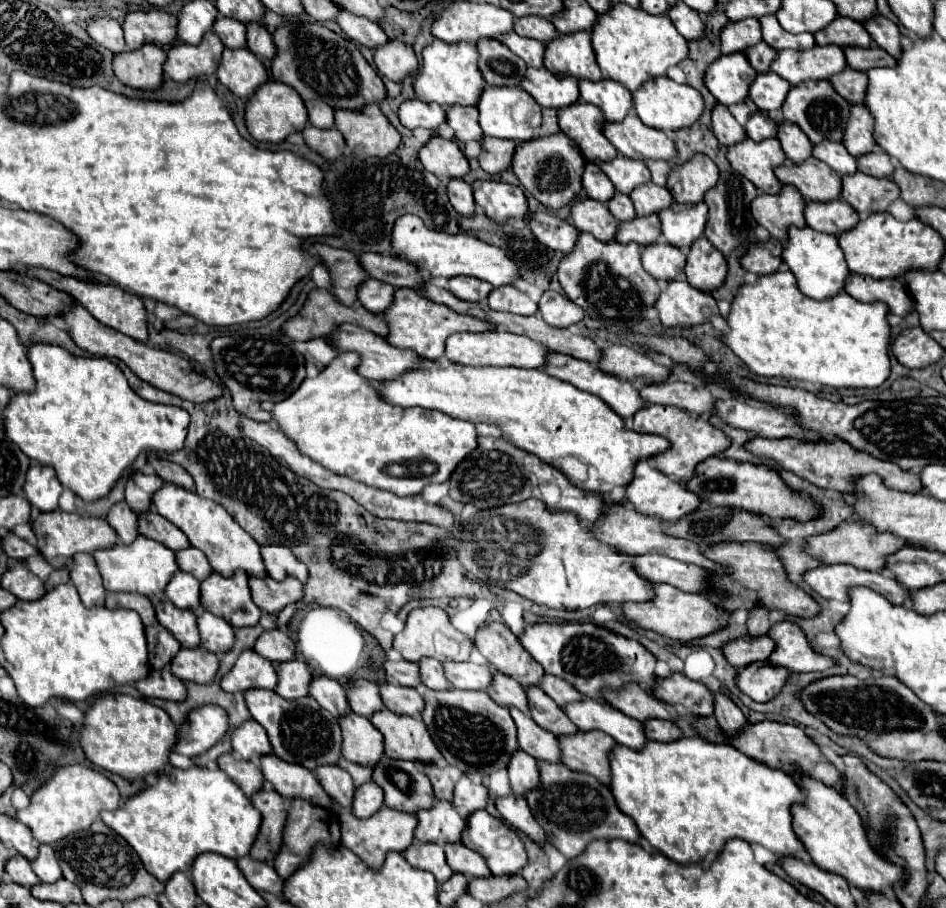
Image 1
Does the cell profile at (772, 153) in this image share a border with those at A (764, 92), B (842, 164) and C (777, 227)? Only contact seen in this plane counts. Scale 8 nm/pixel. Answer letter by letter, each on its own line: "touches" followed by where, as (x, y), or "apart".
A: apart
B: apart
C: touches (772, 194)

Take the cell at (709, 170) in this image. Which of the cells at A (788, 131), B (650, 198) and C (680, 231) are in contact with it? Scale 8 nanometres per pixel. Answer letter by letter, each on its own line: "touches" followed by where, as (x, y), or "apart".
A: apart
B: touches (671, 194)
C: touches (689, 203)

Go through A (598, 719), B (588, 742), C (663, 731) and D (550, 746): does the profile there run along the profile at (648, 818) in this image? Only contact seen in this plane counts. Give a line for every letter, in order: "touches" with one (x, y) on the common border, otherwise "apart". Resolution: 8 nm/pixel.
A: touches (631, 747)
B: touches (609, 765)
C: touches (665, 742)
D: apart

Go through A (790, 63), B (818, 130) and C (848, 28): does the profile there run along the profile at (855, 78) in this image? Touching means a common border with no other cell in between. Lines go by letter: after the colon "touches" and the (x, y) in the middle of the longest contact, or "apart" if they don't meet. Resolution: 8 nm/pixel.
A: touches (838, 73)
B: touches (839, 93)
C: apart

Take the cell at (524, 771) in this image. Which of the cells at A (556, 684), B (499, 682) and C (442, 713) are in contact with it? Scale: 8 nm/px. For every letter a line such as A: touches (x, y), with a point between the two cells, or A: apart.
A: apart
B: apart
C: touches (510, 757)

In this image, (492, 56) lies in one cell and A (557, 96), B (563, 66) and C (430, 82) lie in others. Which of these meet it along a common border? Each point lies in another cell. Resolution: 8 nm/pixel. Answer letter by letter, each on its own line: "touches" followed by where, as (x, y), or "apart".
A: touches (523, 76)
B: apart
C: touches (478, 65)

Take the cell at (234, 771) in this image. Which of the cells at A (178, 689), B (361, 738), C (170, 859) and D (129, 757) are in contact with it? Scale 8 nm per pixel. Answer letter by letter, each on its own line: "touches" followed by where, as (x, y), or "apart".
A: apart
B: apart
C: touches (234, 782)
D: apart

